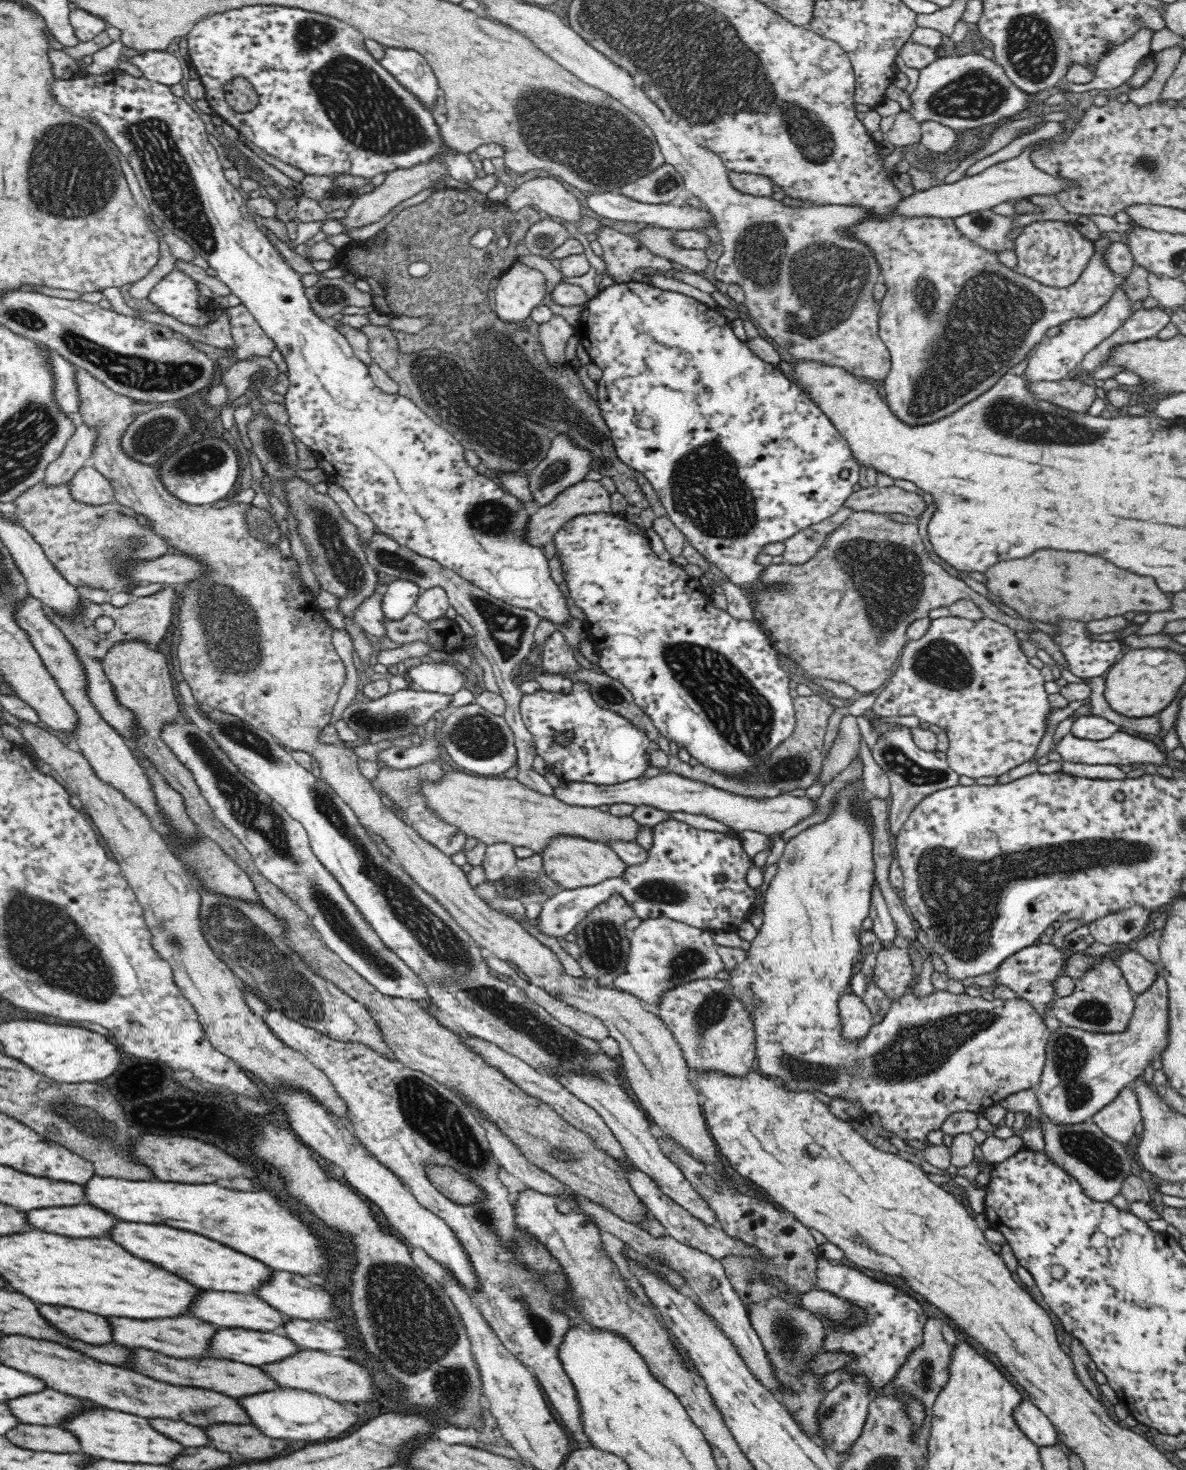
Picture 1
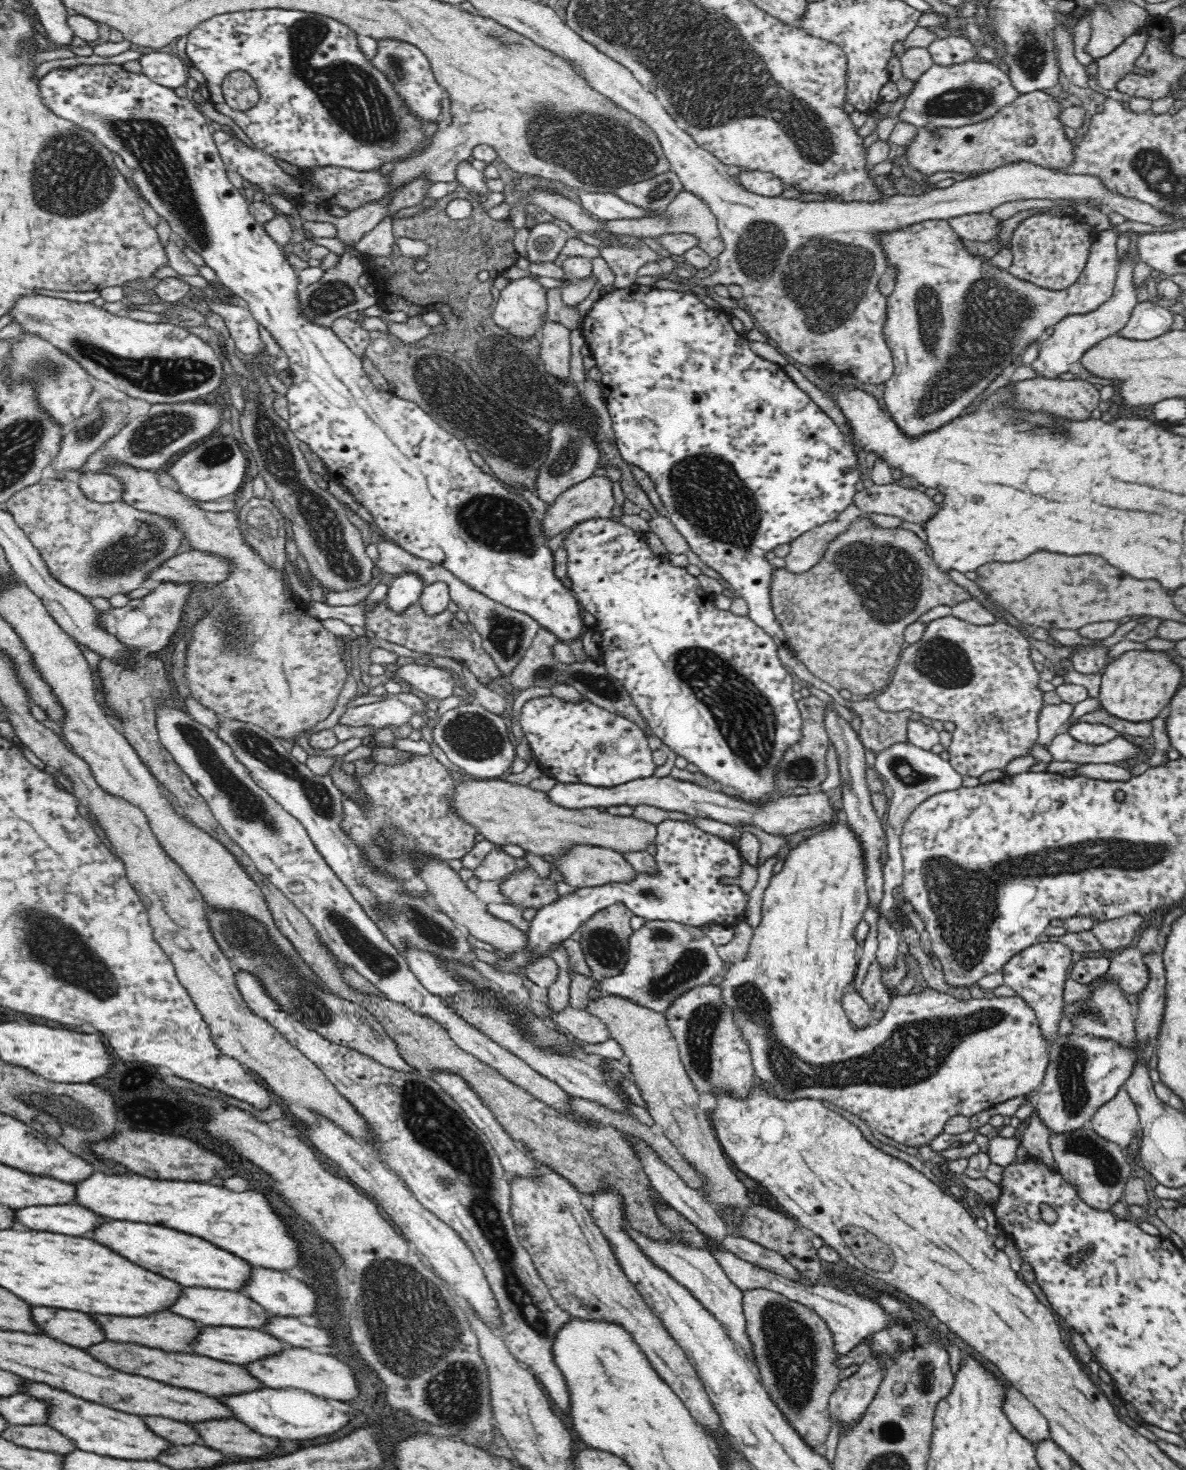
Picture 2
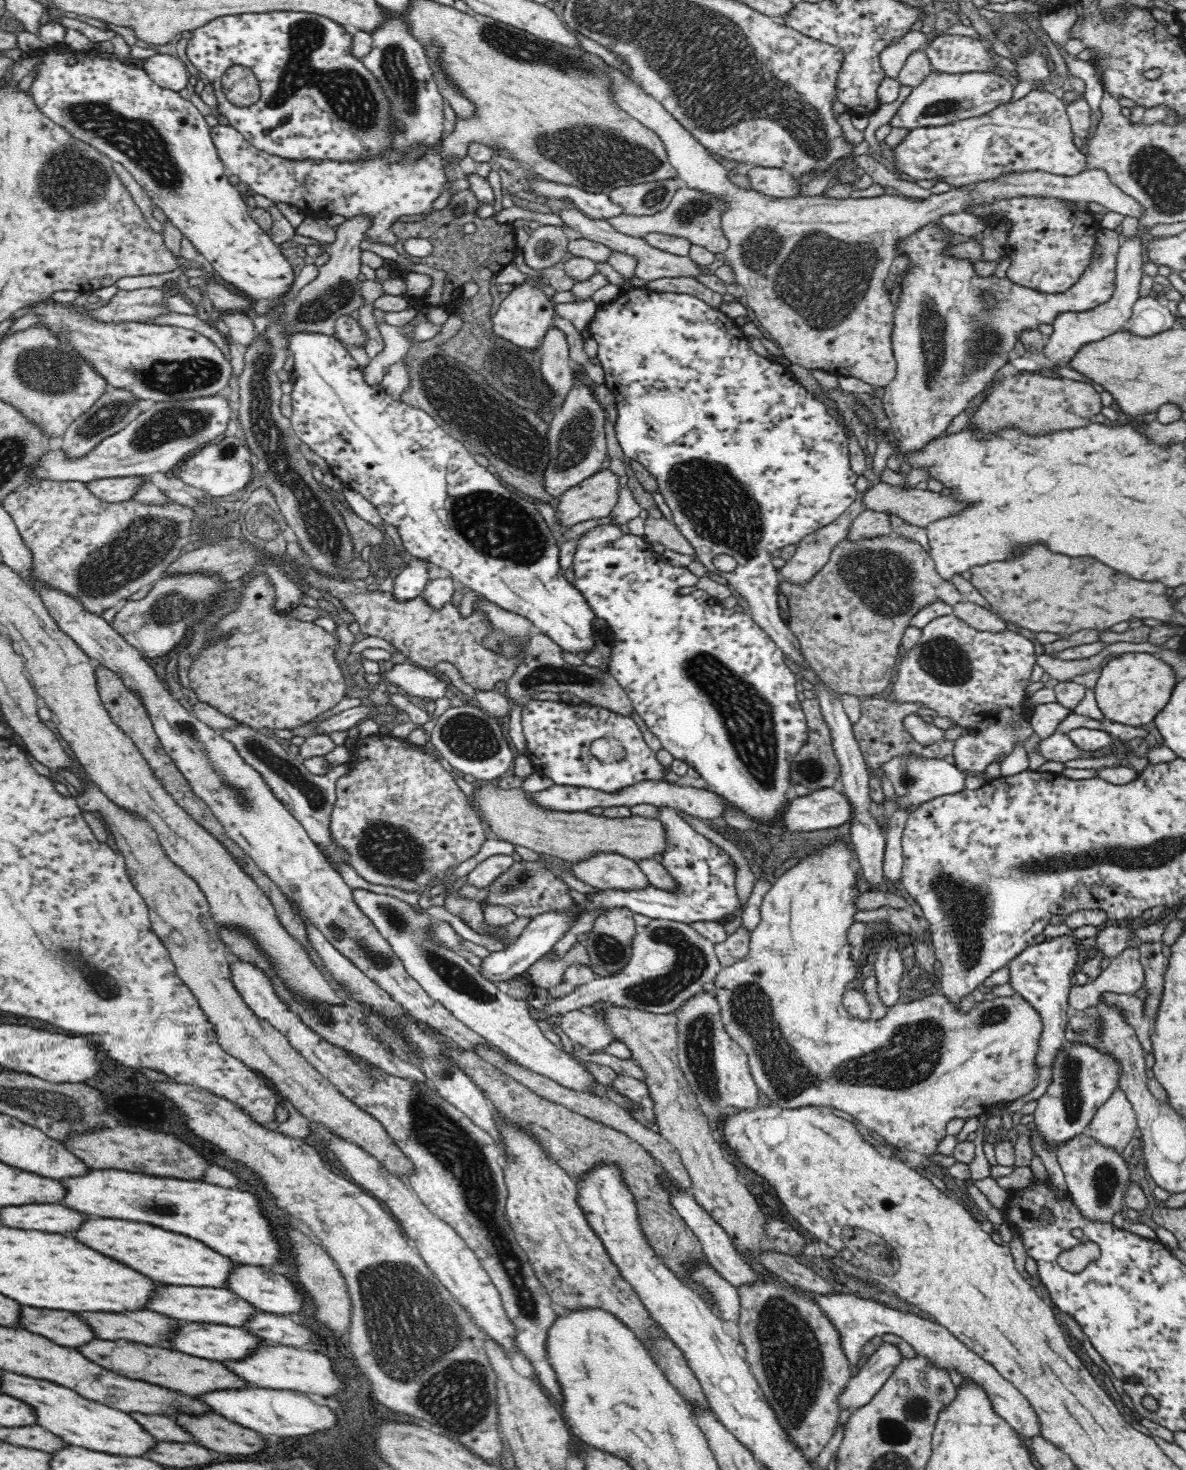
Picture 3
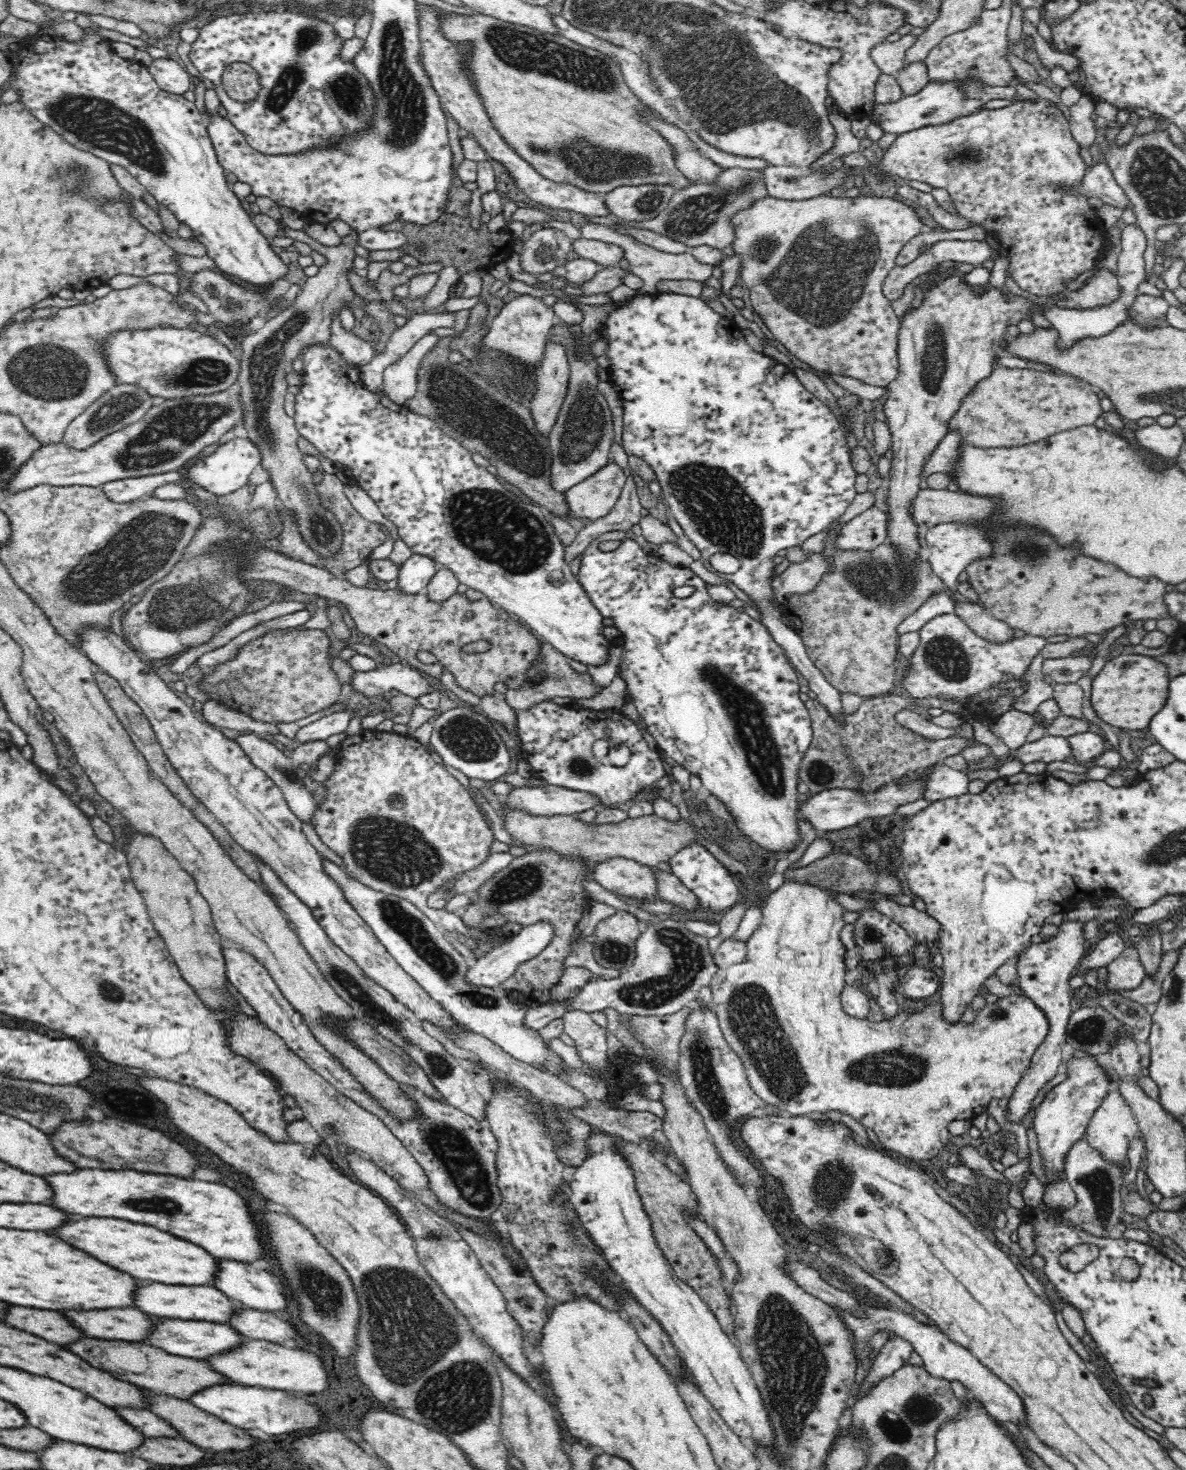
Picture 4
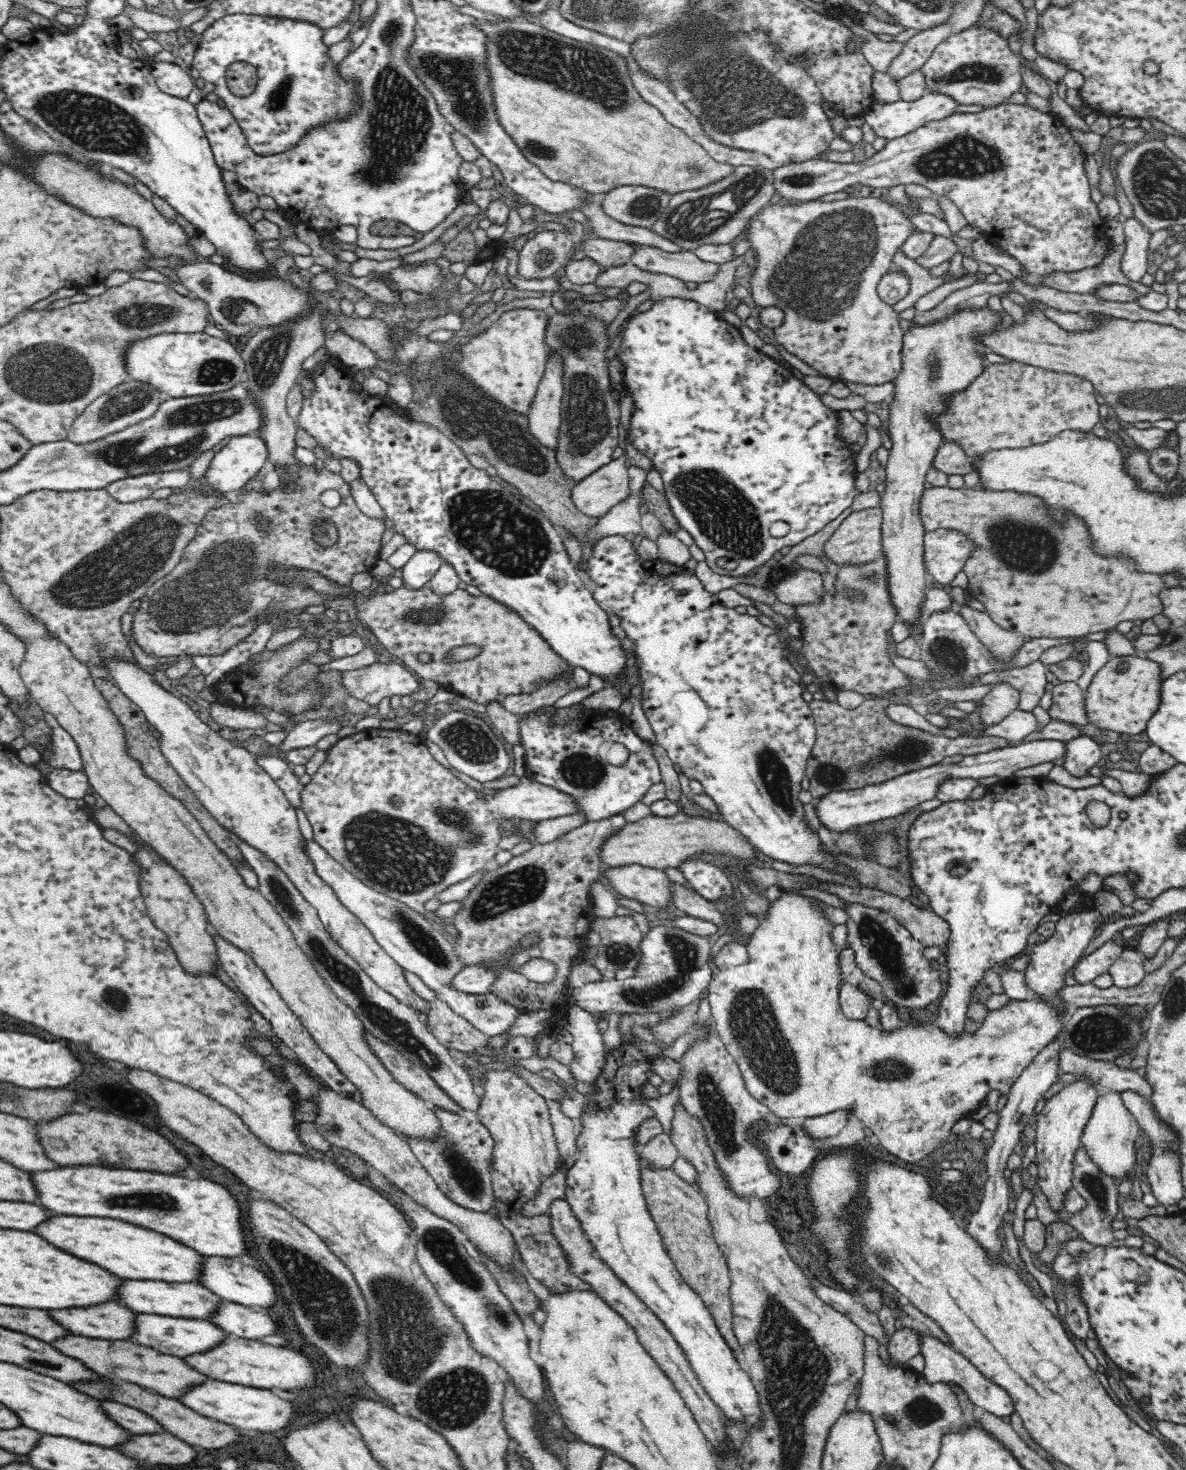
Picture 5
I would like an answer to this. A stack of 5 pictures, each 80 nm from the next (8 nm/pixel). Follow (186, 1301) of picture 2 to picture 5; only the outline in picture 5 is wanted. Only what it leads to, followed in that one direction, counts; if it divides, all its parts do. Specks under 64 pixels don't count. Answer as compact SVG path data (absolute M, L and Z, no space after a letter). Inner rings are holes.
M126 1280L120 1288L120 1300L132 1308L134 1312L142 1314L160 1314L172 1318L211 1320L224 1302L210 1289L206 1290L201 1283L168 1284L168 1282L146 1282L146 1280Z

